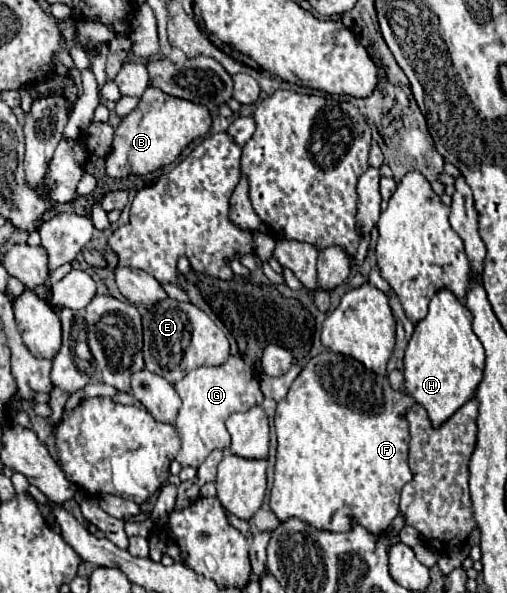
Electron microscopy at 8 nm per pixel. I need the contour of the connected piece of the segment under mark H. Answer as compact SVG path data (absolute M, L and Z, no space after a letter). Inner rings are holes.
M443 290L429 302L427 316L415 326L415 332L405 350L403 392L425 408L431 426L439 428L453 412L469 402L481 382L485 352L479 338L471 330L471 314L461 300Z

